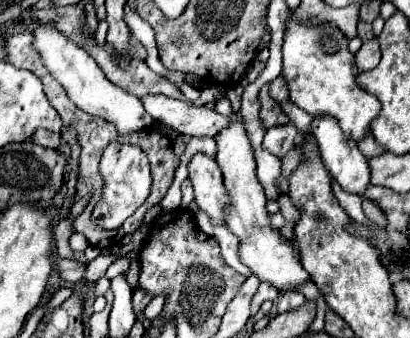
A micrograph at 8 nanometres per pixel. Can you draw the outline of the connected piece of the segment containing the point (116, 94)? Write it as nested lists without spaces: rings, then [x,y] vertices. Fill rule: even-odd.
[[[54,23],[36,25],[32,35],[34,35],[34,49],[40,55],[44,67],[66,89],[70,101],[78,109],[86,111],[88,115],[112,121],[120,133],[132,133],[132,131],[154,125],[154,119],[146,113],[146,109],[142,107],[142,101],[138,97],[126,93],[124,89],[116,87],[114,83],[110,83],[106,79],[106,75],[102,73],[102,69],[98,67],[98,63],[88,55],[88,51],[84,51],[72,39],[62,35]]]

